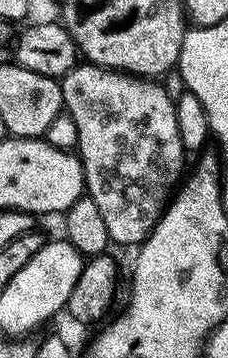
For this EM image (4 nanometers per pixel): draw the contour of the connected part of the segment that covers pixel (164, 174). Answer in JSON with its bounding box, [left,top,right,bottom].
[60,62,186,246]

